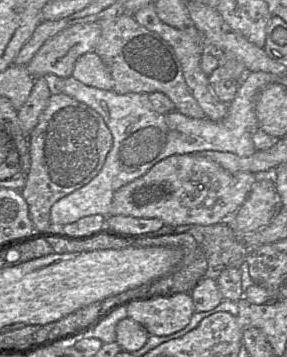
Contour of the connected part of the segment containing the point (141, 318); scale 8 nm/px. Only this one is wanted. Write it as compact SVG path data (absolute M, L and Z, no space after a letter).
M189 293L132 300L126 310L128 318L143 326L149 335L159 337L184 329L195 312Z

